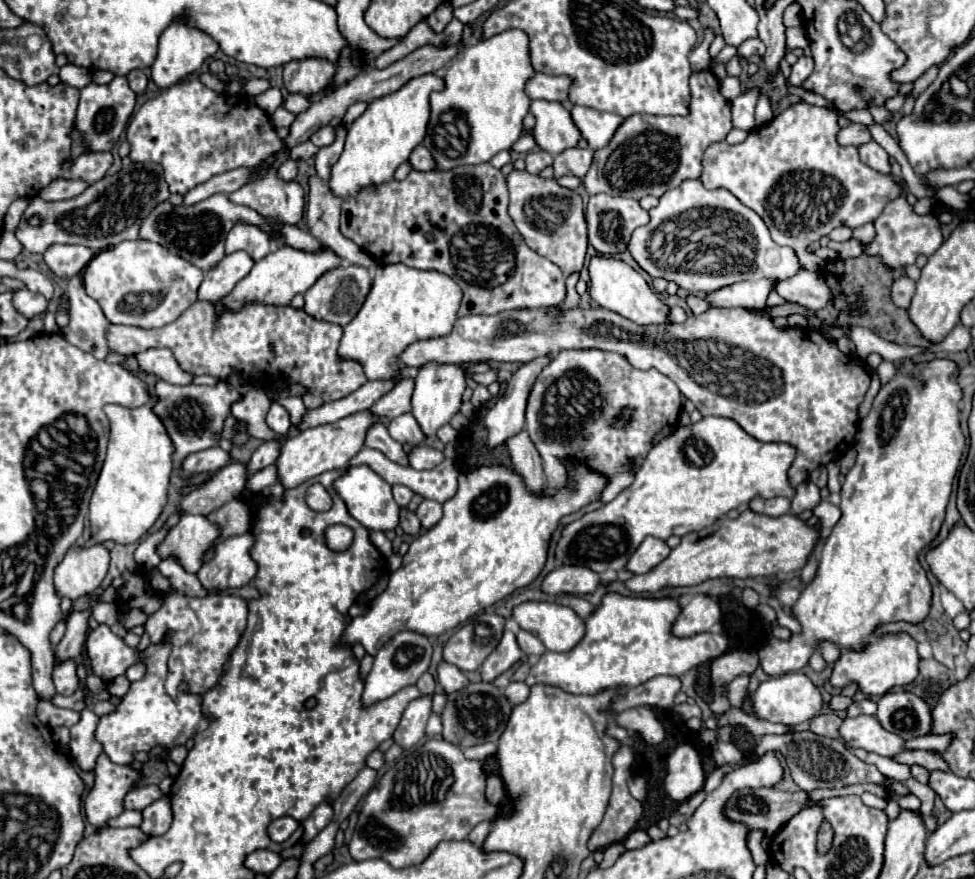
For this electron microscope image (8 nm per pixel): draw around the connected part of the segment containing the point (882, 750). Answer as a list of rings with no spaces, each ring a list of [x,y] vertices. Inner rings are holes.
[[[847,716],[843,726],[839,728],[839,734],[851,746],[859,746],[881,756],[893,758],[905,752],[905,740],[885,730],[875,716],[857,716],[857,718]]]

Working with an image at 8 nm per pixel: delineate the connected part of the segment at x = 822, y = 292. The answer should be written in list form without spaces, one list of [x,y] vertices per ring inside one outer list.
[[[797,272],[793,278],[779,280],[779,284],[775,284],[775,290],[785,300],[801,304],[815,312],[823,312],[827,304],[833,302],[831,288],[819,272]]]

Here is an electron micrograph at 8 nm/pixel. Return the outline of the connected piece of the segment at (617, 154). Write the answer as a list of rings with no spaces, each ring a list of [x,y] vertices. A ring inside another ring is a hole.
[[[711,70],[693,72],[691,104],[685,116],[649,116],[633,114],[625,118],[607,148],[595,152],[593,166],[585,174],[583,184],[587,194],[613,194],[641,200],[647,194],[663,196],[667,190],[677,188],[683,180],[701,176],[701,156],[713,142],[725,140],[731,132],[731,106],[719,90],[719,78]]]

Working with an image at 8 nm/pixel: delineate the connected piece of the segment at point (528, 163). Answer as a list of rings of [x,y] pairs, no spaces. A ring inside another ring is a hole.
[[[533,150],[525,156],[525,170],[529,174],[539,174],[545,166],[549,166],[553,162],[553,156],[545,150]]]

